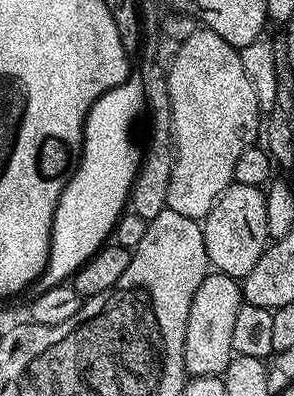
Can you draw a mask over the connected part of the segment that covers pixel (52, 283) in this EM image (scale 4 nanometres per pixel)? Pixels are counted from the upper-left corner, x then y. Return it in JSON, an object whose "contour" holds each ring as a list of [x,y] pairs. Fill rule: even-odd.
{"contour":[[[128,86],[110,89],[88,111],[80,162],[60,194],[56,218],[52,220],[52,246],[48,249],[48,263],[38,280],[41,291],[59,287],[75,275],[91,255],[105,246],[112,228],[125,210],[128,192],[132,189],[136,168],[140,166],[142,158],[141,152],[136,152],[136,143],[132,140],[132,126],[140,111],[142,115],[146,107],[143,86]]]}

